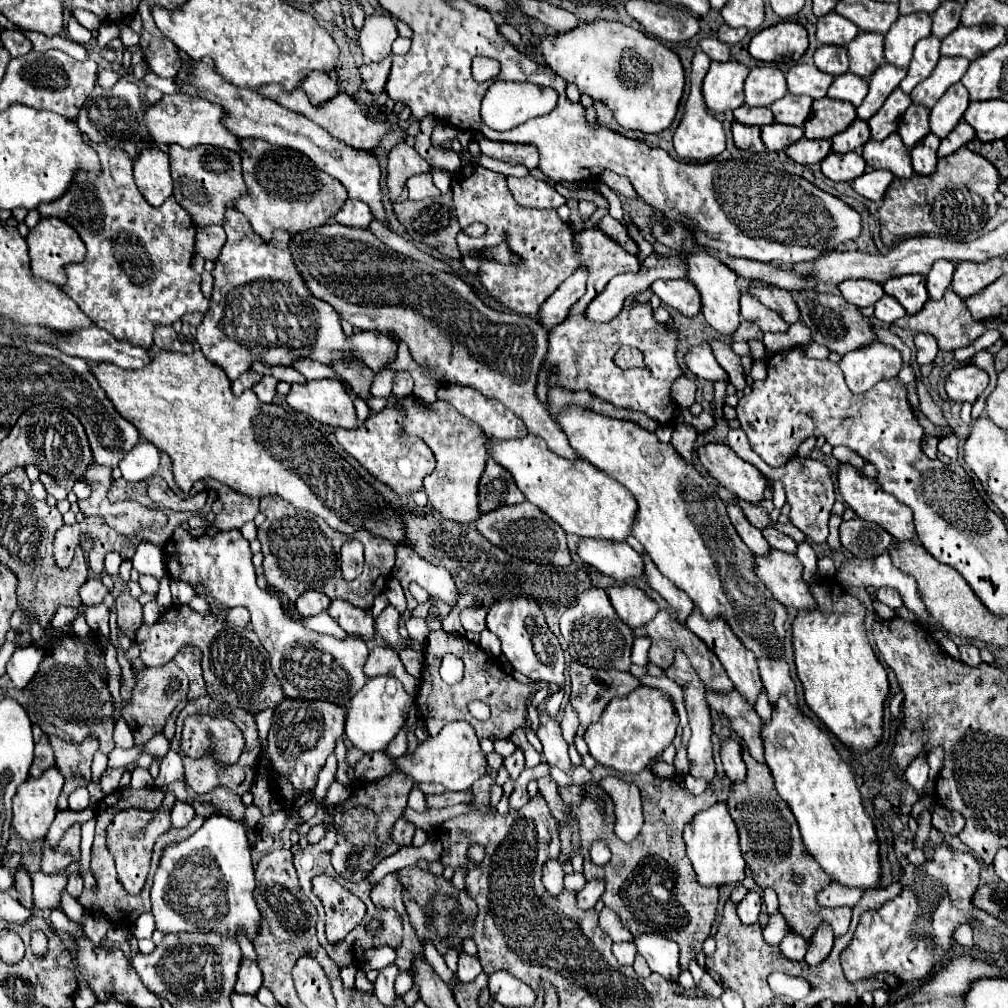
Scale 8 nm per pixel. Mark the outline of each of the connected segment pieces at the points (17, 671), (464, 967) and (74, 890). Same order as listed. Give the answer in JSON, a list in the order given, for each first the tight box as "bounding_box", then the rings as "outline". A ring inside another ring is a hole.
[{"bounding_box":[7,644,43,688],"outline":[[[35,644],[17,648],[7,664],[7,674],[13,680],[13,684],[17,688],[25,688],[31,676],[35,676],[41,660],[43,660],[43,650],[37,648]]]},{"bounding_box":[457,952,481,982],"outline":[[[465,952],[459,954],[459,968],[457,968],[457,978],[463,982],[471,982],[477,974],[481,974],[481,964],[475,956],[469,956]]]},{"bounding_box":[67,874,83,898],"outline":[[[71,874],[69,876],[69,882],[67,882],[67,892],[77,898],[81,892],[83,892],[83,878],[79,874]]]}]

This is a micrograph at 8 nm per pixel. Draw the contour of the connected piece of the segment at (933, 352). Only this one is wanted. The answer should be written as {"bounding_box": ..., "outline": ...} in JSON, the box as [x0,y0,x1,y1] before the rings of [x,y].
{"bounding_box":[915,334,939,364],"outline":[[[915,334],[917,364],[931,364],[939,352],[939,346],[931,334]]]}

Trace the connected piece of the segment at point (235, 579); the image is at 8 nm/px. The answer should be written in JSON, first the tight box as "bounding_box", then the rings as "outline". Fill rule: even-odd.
{"bounding_box":[163,526,369,706],"outline":[[[179,526],[163,546],[163,552],[171,580],[183,580],[191,586],[201,584],[209,598],[217,602],[241,602],[241,606],[251,612],[251,626],[271,656],[271,668],[279,676],[285,696],[349,706],[351,698],[367,684],[363,666],[369,650],[365,640],[357,636],[339,640],[327,634],[317,634],[303,628],[301,622],[283,616],[279,598],[257,586],[251,548],[239,530],[225,530],[213,538],[195,538]]]}

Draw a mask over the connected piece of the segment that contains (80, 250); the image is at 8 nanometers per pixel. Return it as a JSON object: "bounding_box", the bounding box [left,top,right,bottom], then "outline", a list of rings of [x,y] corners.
{"bounding_box":[25,218,87,286],"outline":[[[59,218],[39,220],[39,224],[29,230],[29,236],[25,240],[29,246],[29,256],[31,256],[31,272],[37,278],[43,278],[55,286],[63,286],[67,282],[65,266],[73,262],[83,262],[87,254],[87,248],[83,240],[79,238],[79,234]]]}

